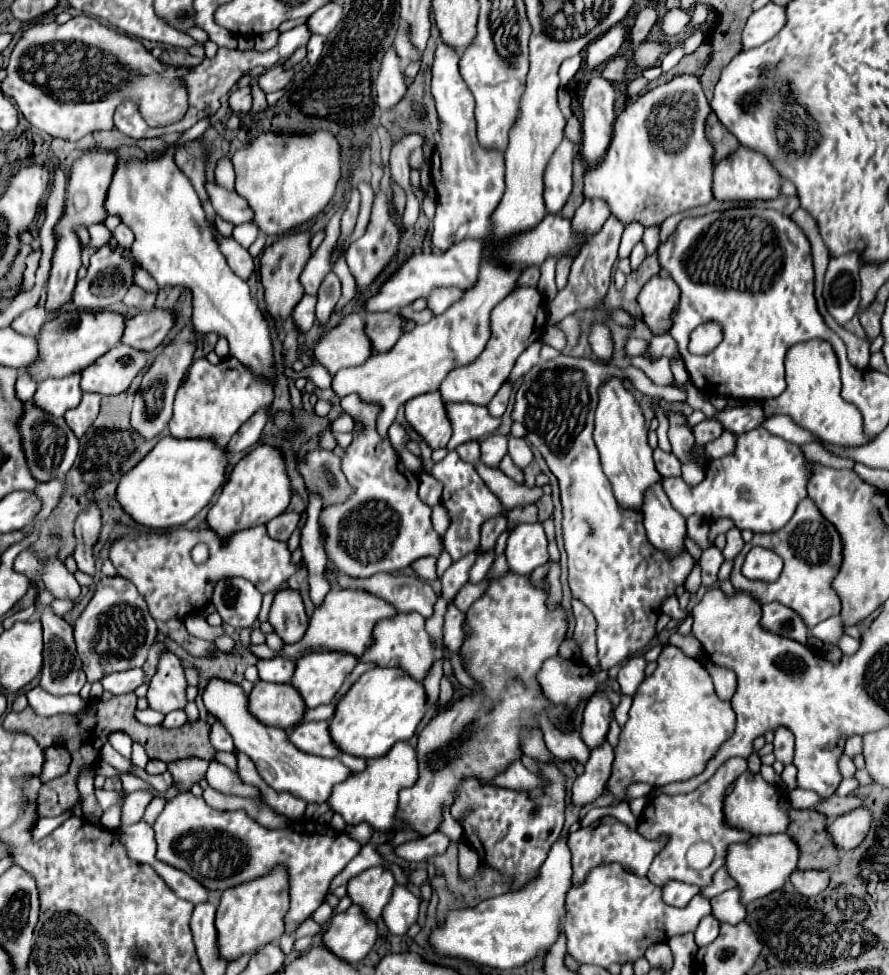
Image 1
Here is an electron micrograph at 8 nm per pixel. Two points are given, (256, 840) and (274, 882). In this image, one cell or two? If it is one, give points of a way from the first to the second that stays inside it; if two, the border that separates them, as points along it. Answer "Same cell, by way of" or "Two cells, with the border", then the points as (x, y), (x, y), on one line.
Two cells, with the border (245, 884), (259, 877), (265, 877), (274, 868), (281, 866), (285, 868), (289, 880), (289, 906)

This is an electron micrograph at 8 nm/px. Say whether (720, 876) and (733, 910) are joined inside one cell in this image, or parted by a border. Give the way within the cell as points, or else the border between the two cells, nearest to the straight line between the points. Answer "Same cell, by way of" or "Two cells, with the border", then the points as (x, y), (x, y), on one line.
Two cells, with the border (710, 898), (715, 897), (715, 895), (720, 895), (721, 893), (723, 893), (723, 891), (726, 891), (727, 889), (736, 888)

